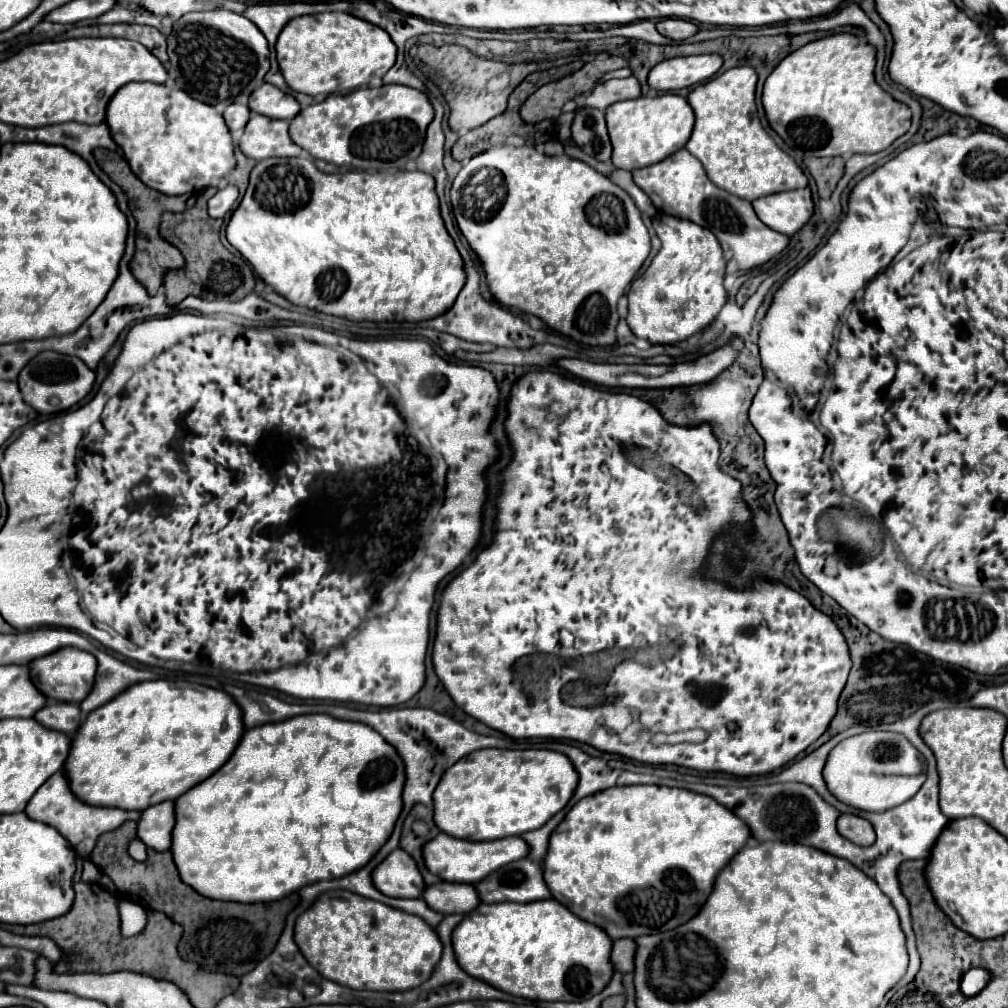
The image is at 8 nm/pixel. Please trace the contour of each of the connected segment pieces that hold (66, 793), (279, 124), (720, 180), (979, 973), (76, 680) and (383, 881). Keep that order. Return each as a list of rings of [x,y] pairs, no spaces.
[[[64,770],[56,772],[52,778],[48,778],[48,782],[44,782],[44,786],[40,786],[40,790],[36,790],[36,794],[30,798],[30,802],[28,802],[24,812],[30,818],[34,816],[34,820],[40,820],[40,822],[50,824],[52,828],[56,828],[74,846],[74,850],[82,858],[90,856],[90,852],[92,852],[92,848],[94,848],[94,844],[96,844],[100,834],[118,828],[120,822],[124,822],[124,820],[138,822],[140,814],[142,814],[138,810],[126,812],[126,810],[120,810],[120,808],[100,808],[100,806],[90,806],[90,804],[82,802],[70,790],[70,782],[68,782]]]
[[[254,114],[240,138],[240,150],[254,160],[266,160],[272,156],[292,158],[300,156],[302,148],[296,146],[288,134],[288,120],[268,120],[266,116]]]
[[[740,66],[696,86],[688,94],[688,104],[696,114],[696,124],[686,150],[702,162],[708,178],[716,186],[748,202],[776,192],[798,190],[808,184],[808,178],[798,164],[780,150],[762,128],[754,104],[754,90],[756,72],[750,66]]]
[[[972,968],[962,977],[960,989],[964,995],[974,996],[987,985],[990,978],[990,973],[983,968]]]
[[[62,648],[58,652],[52,652],[48,656],[42,656],[30,664],[32,670],[32,680],[38,686],[38,690],[46,698],[54,698],[58,702],[82,702],[92,686],[94,686],[94,676],[96,676],[96,658],[90,652],[78,650],[78,648]]]
[[[402,848],[394,850],[380,866],[376,866],[372,880],[382,894],[394,898],[420,898],[426,890],[416,860]]]

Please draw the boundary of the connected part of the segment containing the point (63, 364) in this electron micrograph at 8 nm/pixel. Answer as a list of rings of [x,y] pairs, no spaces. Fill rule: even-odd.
[[[52,350],[40,352],[36,358],[32,358],[18,376],[18,386],[24,396],[24,402],[28,402],[38,414],[44,416],[70,410],[92,390],[92,384],[94,384],[94,372],[88,366],[84,366],[80,358],[64,356]]]

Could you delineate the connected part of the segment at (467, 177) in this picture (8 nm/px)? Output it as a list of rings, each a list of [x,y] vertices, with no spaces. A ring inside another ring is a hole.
[[[494,146],[492,150],[486,150],[484,154],[478,154],[470,160],[464,162],[462,170],[458,172],[458,176],[452,182],[450,188],[450,198],[452,198],[452,208],[454,208],[454,218],[458,222],[458,228],[462,230],[464,238],[468,240],[470,248],[476,252],[478,260],[482,262],[482,268],[486,272],[486,280],[488,280],[488,288],[492,298],[508,308],[518,308],[522,312],[534,314],[540,320],[544,320],[550,328],[572,336],[574,340],[588,344],[588,346],[610,346],[616,342],[616,324],[618,324],[618,312],[616,312],[616,302],[618,298],[626,292],[626,288],[630,286],[630,282],[634,280],[636,272],[640,270],[640,266],[644,264],[644,260],[650,254],[650,234],[648,228],[644,226],[640,212],[636,208],[636,204],[632,206],[632,198],[614,182],[610,182],[604,174],[600,174],[598,170],[594,170],[590,164],[576,160],[568,154],[562,156],[546,156],[542,152],[538,152],[534,146]],[[592,200],[598,200],[598,214],[588,214],[588,204]]]

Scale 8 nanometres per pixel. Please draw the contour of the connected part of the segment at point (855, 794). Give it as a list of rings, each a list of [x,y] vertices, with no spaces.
[[[868,730],[864,734],[842,740],[828,756],[824,780],[828,790],[844,804],[868,812],[884,812],[910,800],[926,782],[922,754],[896,732]]]

